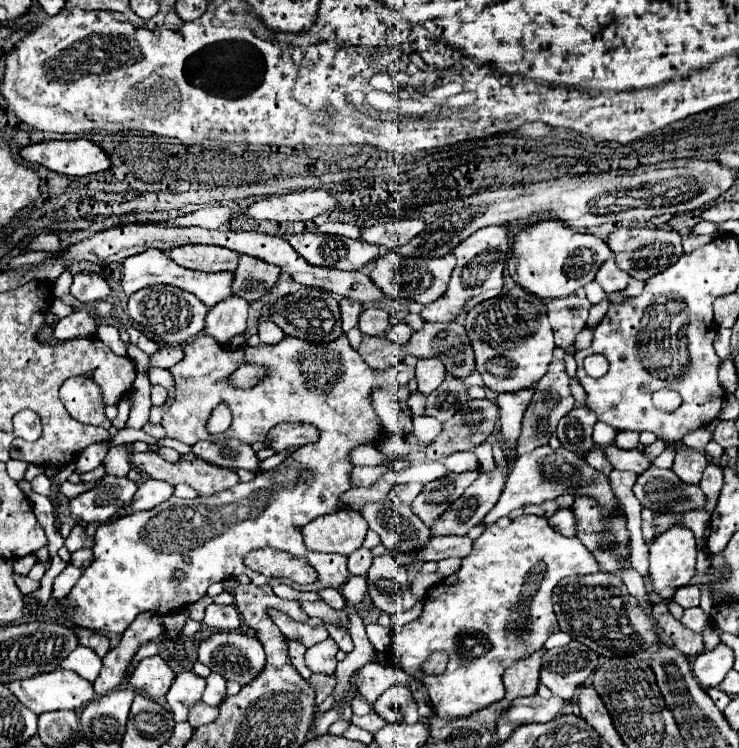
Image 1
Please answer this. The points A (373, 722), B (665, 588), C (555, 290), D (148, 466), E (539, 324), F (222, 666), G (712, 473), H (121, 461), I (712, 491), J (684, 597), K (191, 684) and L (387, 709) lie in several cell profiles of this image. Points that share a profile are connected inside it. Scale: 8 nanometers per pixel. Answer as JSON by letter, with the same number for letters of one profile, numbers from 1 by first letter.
{"A":1,"B":2,"C":3,"D":4,"E":5,"F":6,"G":7,"H":8,"I":7,"J":9,"K":10,"L":11}

